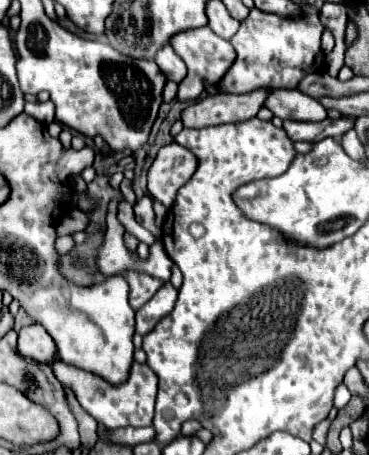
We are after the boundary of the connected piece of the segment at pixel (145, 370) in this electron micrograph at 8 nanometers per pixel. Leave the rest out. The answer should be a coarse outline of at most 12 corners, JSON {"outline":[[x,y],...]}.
{"outline":[[64,362],[60,382],[102,426],[152,426],[156,374],[112,386]]}

